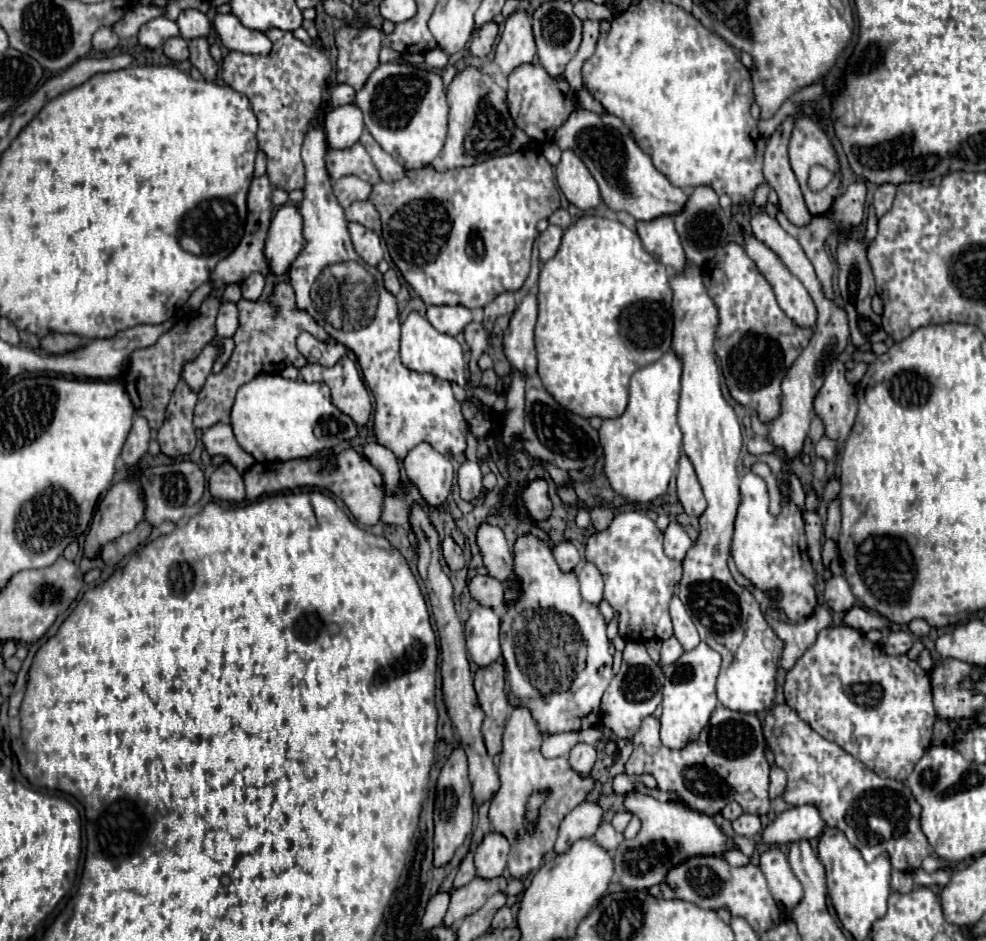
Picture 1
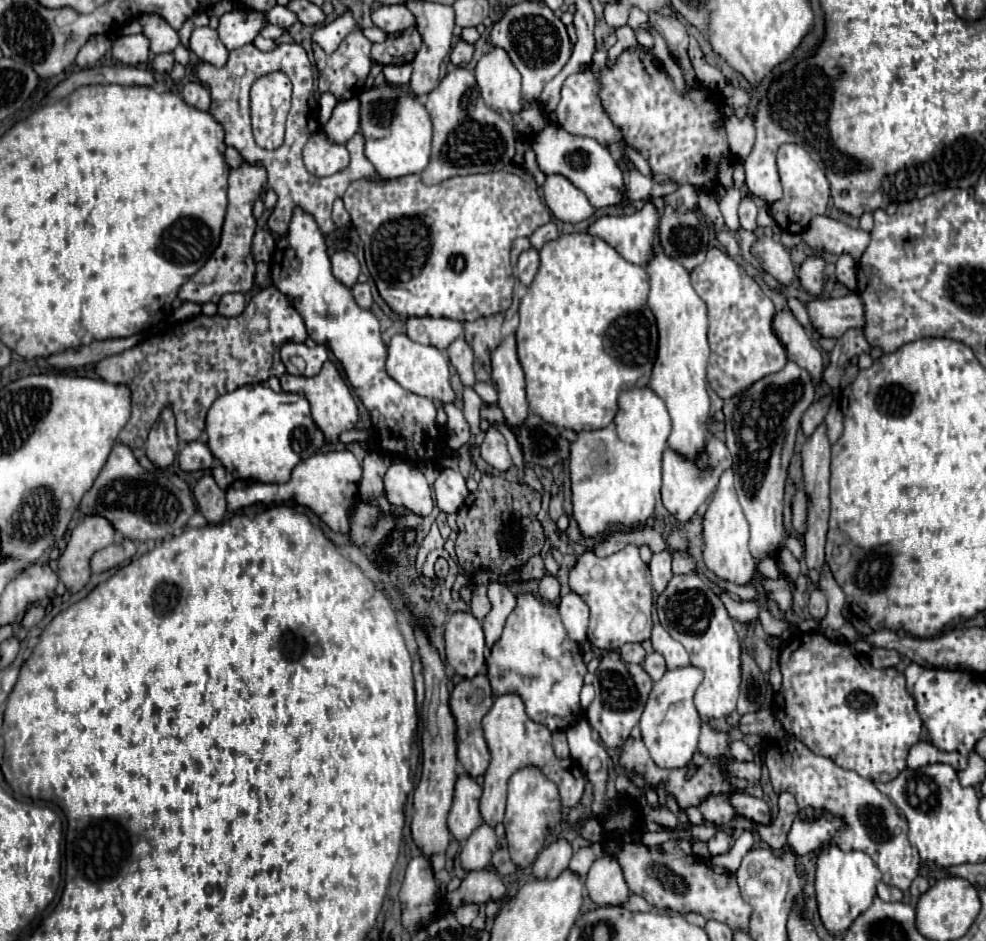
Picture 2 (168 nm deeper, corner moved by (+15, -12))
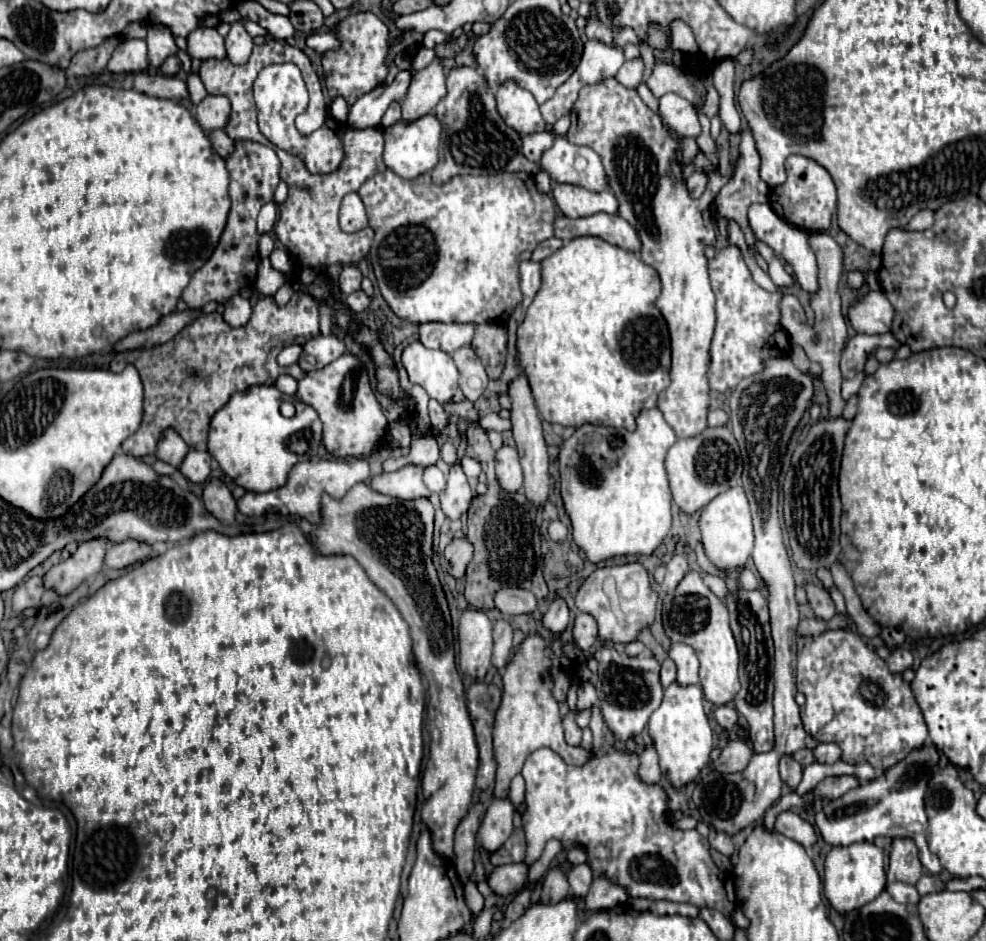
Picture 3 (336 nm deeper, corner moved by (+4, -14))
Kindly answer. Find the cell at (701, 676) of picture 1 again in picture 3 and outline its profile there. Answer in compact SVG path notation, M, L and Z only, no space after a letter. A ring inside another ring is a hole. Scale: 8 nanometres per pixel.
M678 683L666 687L662 705L652 713L648 721L648 731L660 757L662 775L672 783L672 787L678 789L694 781L696 775L702 771L702 767L710 761L710 751L714 747L712 727L702 707L702 687L700 685L682 687Z

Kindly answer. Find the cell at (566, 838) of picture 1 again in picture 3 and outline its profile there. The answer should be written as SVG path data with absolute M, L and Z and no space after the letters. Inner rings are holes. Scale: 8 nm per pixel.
M552 869L546 875L546 881L542 885L542 895L540 895L540 903L558 903L560 899L566 899L566 895L570 893L570 885L566 875L562 873L562 869Z

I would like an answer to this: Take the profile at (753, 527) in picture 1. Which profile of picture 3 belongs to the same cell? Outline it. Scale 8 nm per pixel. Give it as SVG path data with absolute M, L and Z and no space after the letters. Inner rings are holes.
M732 487L716 499L712 499L702 511L698 519L698 527L702 533L702 545L706 551L706 557L722 569L736 569L742 567L744 561L752 553L754 545L754 535L752 535L752 519L750 519L750 509L748 509L748 499L744 495L742 487Z

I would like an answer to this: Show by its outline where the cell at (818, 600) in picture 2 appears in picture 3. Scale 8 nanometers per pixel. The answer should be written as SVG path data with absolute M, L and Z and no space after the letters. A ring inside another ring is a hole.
M808 585L806 587L806 593L808 593L808 601L810 601L810 607L814 609L816 617L818 619L832 619L836 615L836 609L834 609L834 601L830 597L830 593L824 589L824 587L814 587L814 585Z

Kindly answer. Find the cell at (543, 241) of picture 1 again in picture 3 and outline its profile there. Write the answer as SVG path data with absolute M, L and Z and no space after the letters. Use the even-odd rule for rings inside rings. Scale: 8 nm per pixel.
M522 261L520 263L520 287L526 299L532 299L540 289L540 263Z

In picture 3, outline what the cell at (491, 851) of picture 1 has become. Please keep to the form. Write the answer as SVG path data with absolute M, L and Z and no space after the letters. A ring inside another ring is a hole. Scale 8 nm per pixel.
M494 797L492 805L486 809L486 813L480 821L480 829L478 829L478 841L486 851L494 853L510 837L514 809L516 807L512 805L510 799L496 799Z

